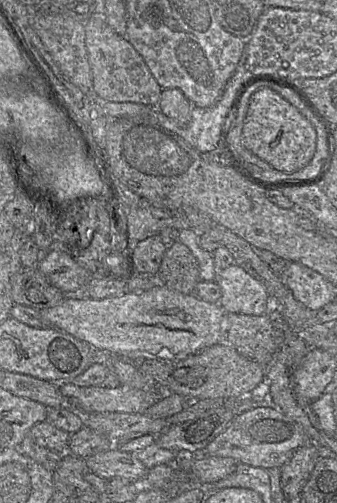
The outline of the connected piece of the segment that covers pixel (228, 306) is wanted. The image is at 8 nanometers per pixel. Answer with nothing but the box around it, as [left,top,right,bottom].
[214,263,271,316]

